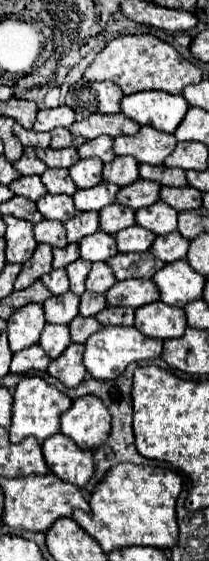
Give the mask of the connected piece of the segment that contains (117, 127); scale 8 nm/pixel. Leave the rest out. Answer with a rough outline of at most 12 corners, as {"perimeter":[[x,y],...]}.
{"perimeter":[[122,113],[90,115],[70,131],[94,139],[134,135],[140,125]]}

